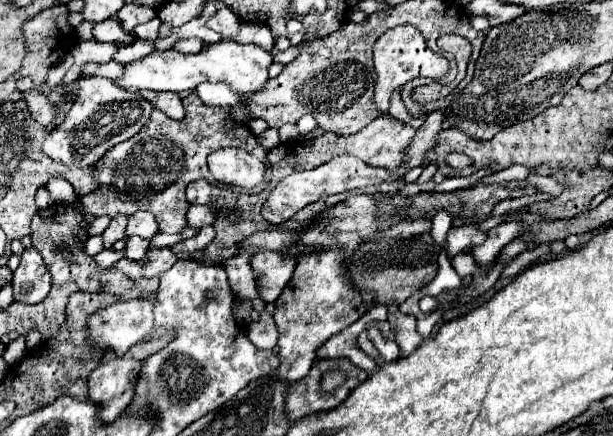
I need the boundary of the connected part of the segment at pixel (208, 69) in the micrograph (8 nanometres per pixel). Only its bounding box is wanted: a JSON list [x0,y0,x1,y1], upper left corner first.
[115,40,273,92]

